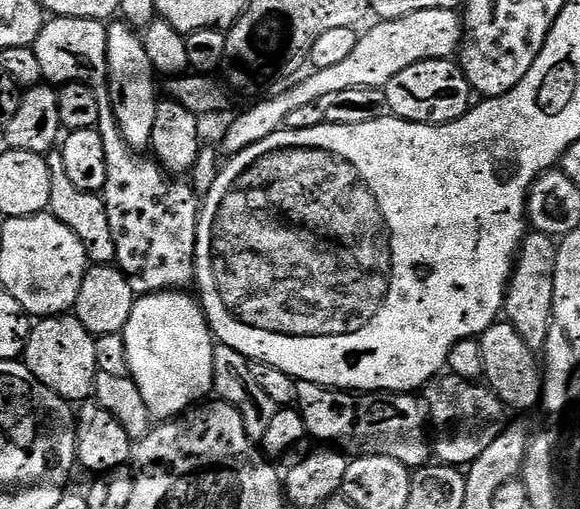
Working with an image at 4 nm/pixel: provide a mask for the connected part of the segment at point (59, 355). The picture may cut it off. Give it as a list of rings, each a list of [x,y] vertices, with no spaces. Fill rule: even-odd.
[[[76,314],[38,318],[32,324],[23,362],[39,381],[43,381],[43,385],[47,385],[47,389],[51,389],[51,393],[70,405],[80,405],[94,394],[98,373],[95,337],[77,320]]]

